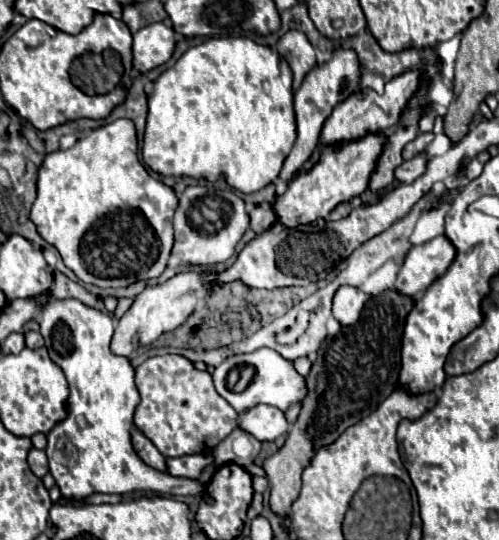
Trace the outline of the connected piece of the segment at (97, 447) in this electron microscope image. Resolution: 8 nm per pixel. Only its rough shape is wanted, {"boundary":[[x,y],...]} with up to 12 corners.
{"boundary":[[49,301],[41,335],[69,383],[47,435],[61,497],[203,485],[131,447],[135,369],[113,319]]}

